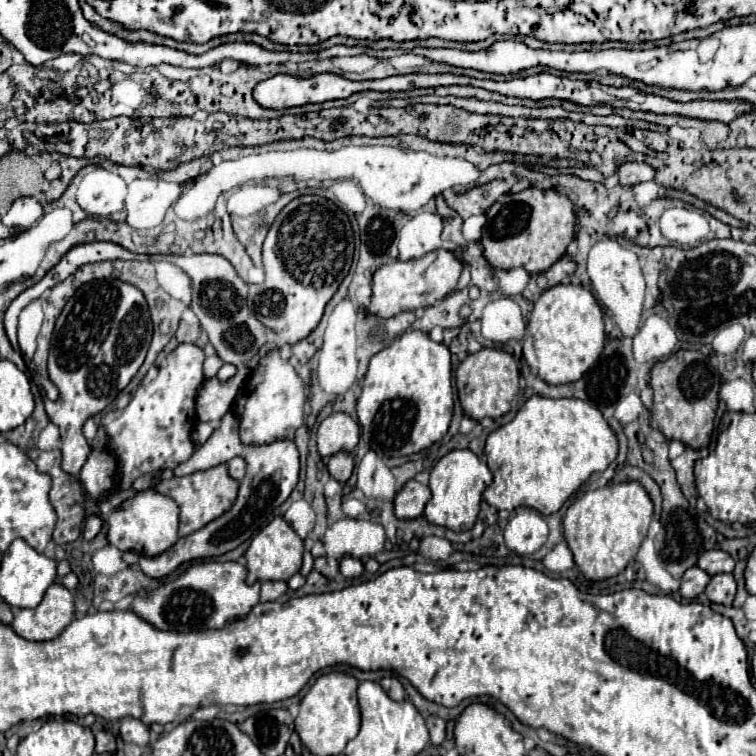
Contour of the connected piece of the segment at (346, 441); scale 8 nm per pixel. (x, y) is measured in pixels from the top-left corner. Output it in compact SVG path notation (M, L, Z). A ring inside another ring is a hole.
M332 412L318 426L318 452L326 460L332 454L344 450L352 452L360 438L360 426L344 412Z

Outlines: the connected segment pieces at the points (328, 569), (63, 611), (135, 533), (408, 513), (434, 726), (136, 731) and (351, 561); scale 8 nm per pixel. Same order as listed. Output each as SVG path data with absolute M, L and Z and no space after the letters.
M328 556L316 558L316 560L314 560L314 568L316 568L320 574L324 574L326 578L332 580L332 578L338 574L338 560L328 558Z
M54 582L38 608L18 610L12 630L26 640L52 640L74 620L74 598L58 582Z
M148 488L144 492L138 492L134 498L128 498L126 502L122 502L108 518L108 542L118 546L122 552L124 550L134 550L140 556L156 556L162 554L164 550L168 550L176 540L178 540L178 506L174 500L158 494L154 488Z
M408 480L394 498L396 516L402 520L418 518L418 516L422 516L428 500L430 500L430 488L418 484L416 480Z
M430 716L430 718L426 718L426 726L430 730L430 742L434 746L442 744L444 738L446 738L446 722L438 716Z
M124 718L120 726L120 736L124 742L132 742L138 746L148 746L150 742L150 728L136 720L136 718Z
M342 558L340 560L340 572L346 578L358 578L364 574L364 564L358 558Z

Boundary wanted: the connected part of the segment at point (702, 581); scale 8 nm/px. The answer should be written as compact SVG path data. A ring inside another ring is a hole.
M692 566L684 572L682 576L682 586L680 586L680 594L684 598L696 598L704 588L706 584L710 582L710 574L706 574L706 570L698 568L698 566Z

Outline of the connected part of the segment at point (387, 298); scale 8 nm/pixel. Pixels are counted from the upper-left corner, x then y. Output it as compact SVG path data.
M434 250L422 258L406 260L406 262L394 260L390 266L382 266L380 270L374 272L374 280L372 280L374 294L368 310L382 318L390 318L402 310L432 306L434 302L446 298L456 288L462 270L464 270L462 260L450 250Z

